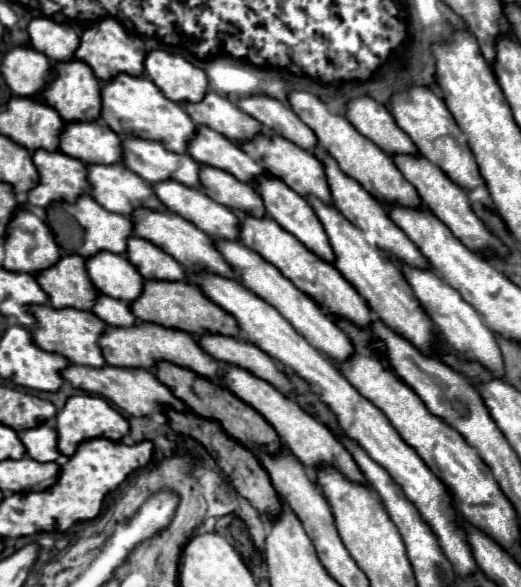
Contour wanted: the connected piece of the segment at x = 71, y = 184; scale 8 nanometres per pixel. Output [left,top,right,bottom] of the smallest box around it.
[28,149,90,207]

